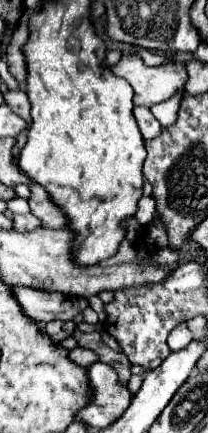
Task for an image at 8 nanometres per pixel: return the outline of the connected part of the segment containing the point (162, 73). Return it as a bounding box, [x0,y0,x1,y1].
[112,55,188,107]

